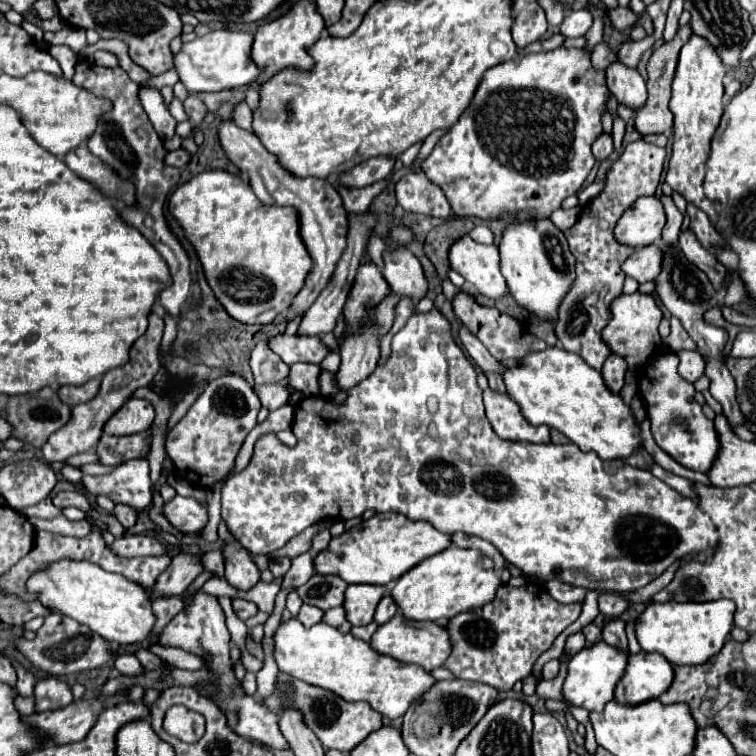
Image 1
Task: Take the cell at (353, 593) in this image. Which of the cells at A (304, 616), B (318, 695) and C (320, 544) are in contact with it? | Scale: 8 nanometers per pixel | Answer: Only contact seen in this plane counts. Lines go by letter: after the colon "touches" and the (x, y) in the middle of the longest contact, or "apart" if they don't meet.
A: apart
B: apart
C: apart

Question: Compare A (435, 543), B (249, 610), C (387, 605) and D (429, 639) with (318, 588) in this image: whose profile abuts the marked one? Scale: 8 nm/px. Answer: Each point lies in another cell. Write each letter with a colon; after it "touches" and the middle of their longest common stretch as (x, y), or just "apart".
A: touches (333, 574)
B: apart
C: apart
D: apart

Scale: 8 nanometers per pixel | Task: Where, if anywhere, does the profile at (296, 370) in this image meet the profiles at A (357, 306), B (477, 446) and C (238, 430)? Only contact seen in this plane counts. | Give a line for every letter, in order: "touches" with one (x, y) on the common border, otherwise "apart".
A: apart
B: touches (311, 394)
C: apart

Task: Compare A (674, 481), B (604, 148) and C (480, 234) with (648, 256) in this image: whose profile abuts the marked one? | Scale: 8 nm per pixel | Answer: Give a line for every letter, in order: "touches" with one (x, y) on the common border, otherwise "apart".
A: apart
B: apart
C: apart

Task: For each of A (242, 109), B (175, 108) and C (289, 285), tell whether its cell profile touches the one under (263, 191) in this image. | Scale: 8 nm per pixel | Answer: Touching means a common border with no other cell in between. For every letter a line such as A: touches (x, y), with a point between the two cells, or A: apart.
A: touches (240, 126)
B: apart
C: touches (298, 233)

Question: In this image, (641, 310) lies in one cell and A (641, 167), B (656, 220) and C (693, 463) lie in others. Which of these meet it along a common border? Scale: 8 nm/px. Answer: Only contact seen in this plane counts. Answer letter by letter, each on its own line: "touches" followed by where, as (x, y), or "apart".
A: touches (607, 323)
B: apart
C: touches (646, 360)

